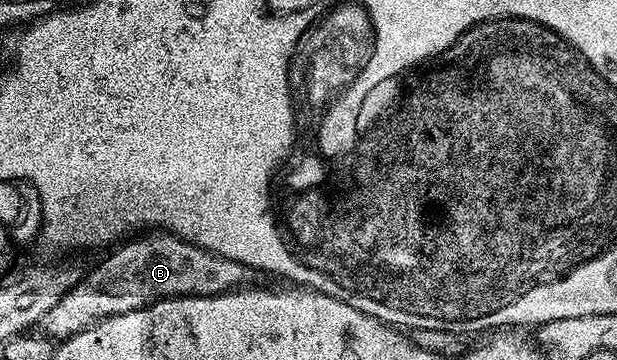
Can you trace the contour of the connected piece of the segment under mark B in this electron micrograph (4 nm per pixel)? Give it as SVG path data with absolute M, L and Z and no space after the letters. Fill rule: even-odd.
M163 229L128 238L107 254L111 253L91 272L87 271L57 301L57 305L45 313L37 324L42 334L52 340L62 341L89 329L110 315L148 307L159 299L172 299L178 295L223 295L226 291L240 290L244 284L254 284L257 278L255 268L247 267L241 261L233 261L229 257L215 255L212 251Z

